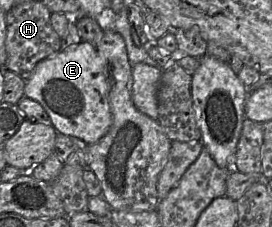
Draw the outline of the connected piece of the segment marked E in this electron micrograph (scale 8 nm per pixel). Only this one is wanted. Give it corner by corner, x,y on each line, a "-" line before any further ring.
84,40
39,62
26,80
24,94
41,104
50,117
51,125
58,133
77,137
88,145
98,142
112,125
104,63
96,48

